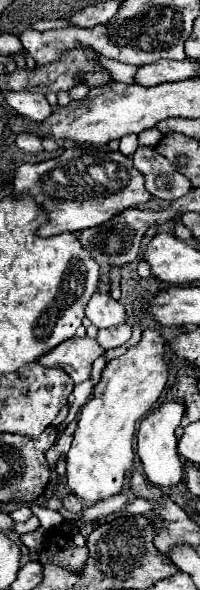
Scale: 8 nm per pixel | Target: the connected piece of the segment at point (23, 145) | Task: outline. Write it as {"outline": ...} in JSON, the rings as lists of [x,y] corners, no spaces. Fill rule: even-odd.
{"outline":[[[20,132],[18,138],[16,138],[16,144],[18,144],[20,150],[24,150],[28,154],[34,154],[34,152],[42,150],[40,136],[36,136],[36,132]]]}

